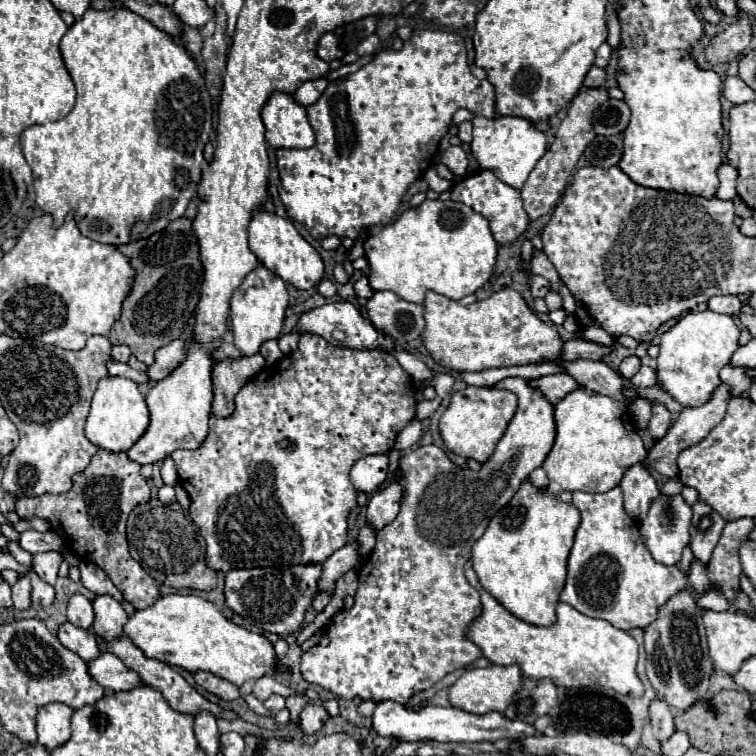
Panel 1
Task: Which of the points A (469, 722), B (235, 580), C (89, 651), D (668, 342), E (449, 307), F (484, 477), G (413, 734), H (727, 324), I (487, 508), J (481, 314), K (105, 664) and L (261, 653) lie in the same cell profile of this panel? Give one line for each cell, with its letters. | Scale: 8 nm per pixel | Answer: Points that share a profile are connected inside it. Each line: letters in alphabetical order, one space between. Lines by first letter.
A G
B
C
D H
E J
F I
K
L

